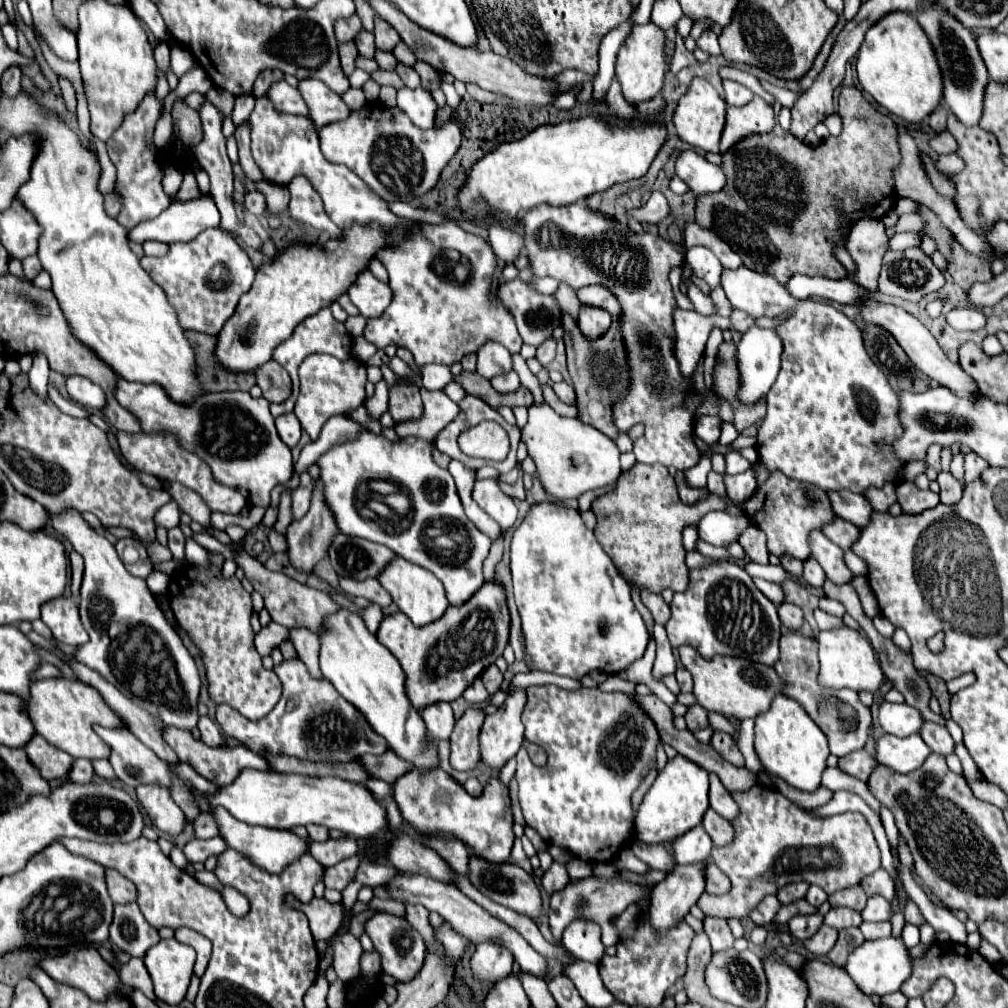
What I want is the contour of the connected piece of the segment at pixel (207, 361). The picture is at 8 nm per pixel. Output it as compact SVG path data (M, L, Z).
M186 330L186 336L196 352L198 376L206 392L224 392L224 390L250 390L256 384L254 372L230 372L214 356L216 336L202 334L196 330Z

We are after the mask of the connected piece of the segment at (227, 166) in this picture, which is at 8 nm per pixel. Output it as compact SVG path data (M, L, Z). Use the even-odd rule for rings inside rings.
M206 100L204 106L202 106L202 110L200 110L200 118L202 118L202 126L204 126L204 138L202 138L202 142L200 142L198 146L192 148L192 152L196 154L196 160L202 164L202 168L204 168L204 170L208 172L208 176L210 176L210 182L212 182L210 194L212 194L212 198L214 198L218 210L220 210L220 216L222 216L220 228L226 230L228 234L240 236L240 238L244 240L244 244L252 246L254 250L260 250L262 240L258 238L252 228L248 228L246 224L242 224L242 222L238 220L236 210L234 210L234 200L232 200L232 194L234 194L234 188L232 188L234 174L232 174L232 162L230 162L228 154L226 154L226 138L224 138L224 134L222 134L222 120L224 120L224 116L222 116L222 112L220 112L214 104L210 104L210 102Z

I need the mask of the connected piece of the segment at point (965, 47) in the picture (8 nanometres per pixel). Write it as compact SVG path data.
M922 2L920 6L918 22L928 34L932 46L936 48L938 64L944 76L944 102L956 114L956 118L964 122L966 126L978 124L982 116L982 100L984 100L984 88L988 84L988 72L986 72L986 66L982 64L972 32L964 28L956 18L952 18L940 6L926 4L926 2Z

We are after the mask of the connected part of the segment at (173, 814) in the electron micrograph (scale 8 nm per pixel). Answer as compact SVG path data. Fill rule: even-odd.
M140 784L136 788L136 796L142 804L142 808L148 812L152 822L158 830L176 834L184 828L184 814L178 810L178 806L172 802L170 792L164 786L158 784Z

